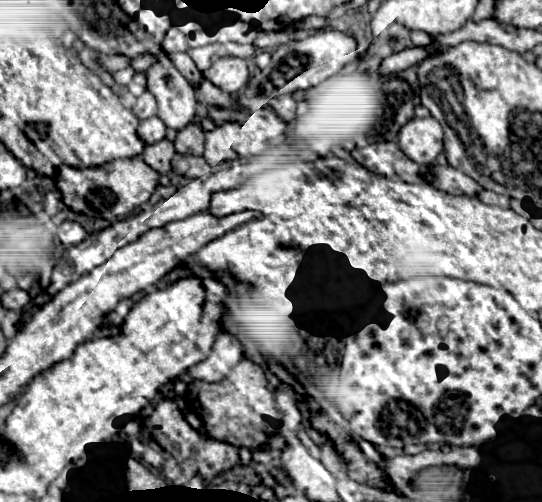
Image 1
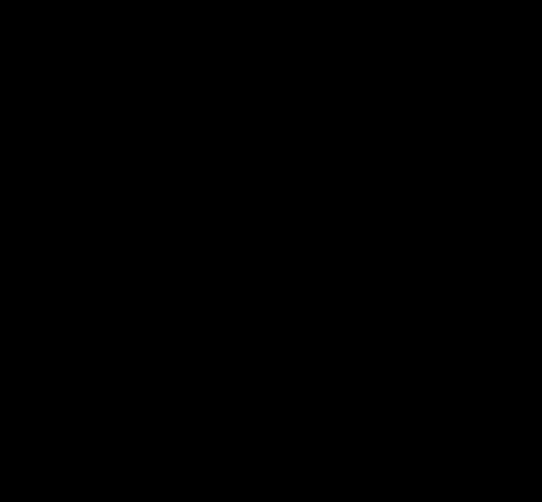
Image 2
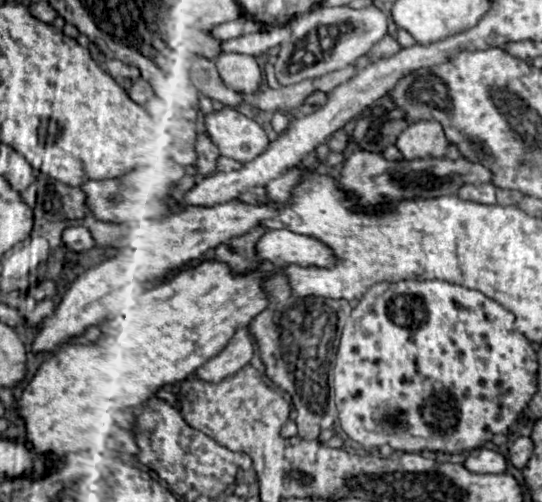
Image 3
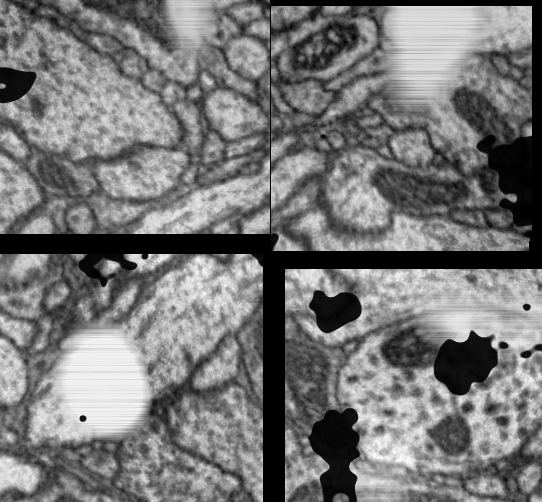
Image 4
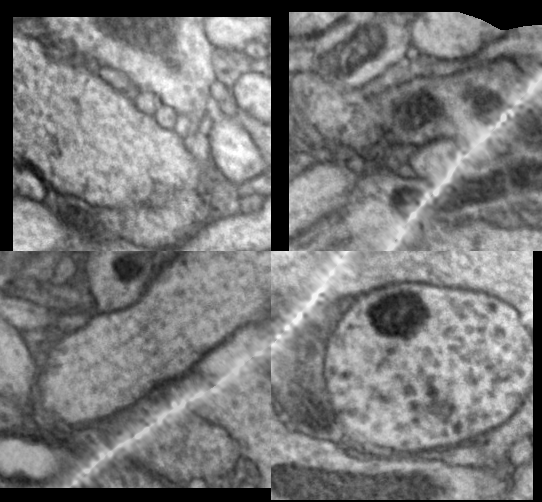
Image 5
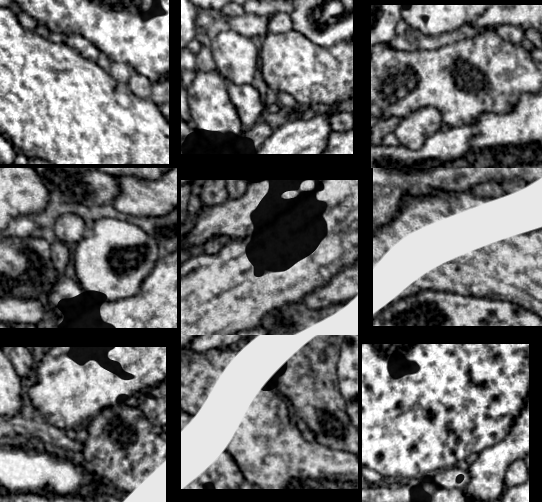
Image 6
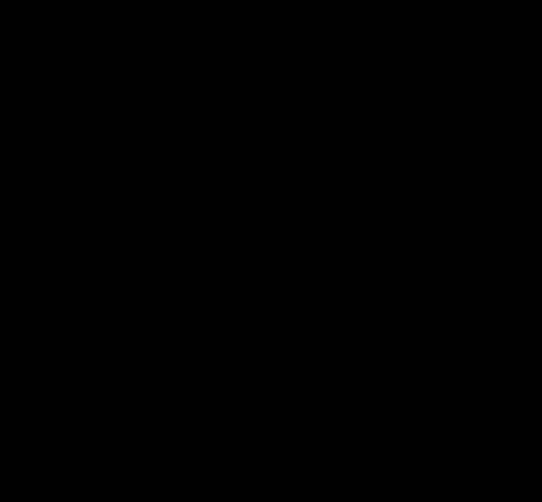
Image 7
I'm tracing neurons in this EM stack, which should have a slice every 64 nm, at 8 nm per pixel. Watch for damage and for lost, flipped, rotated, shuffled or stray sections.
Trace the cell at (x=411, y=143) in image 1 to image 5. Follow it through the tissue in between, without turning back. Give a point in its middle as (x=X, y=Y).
(x=436, y=162)

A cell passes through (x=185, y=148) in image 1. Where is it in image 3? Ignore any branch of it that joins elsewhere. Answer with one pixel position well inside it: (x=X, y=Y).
(x=207, y=151)

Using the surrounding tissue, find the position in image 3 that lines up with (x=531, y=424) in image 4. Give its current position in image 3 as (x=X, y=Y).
(x=518, y=404)

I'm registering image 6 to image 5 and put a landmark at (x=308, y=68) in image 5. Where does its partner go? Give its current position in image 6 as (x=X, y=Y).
(x=280, y=30)

